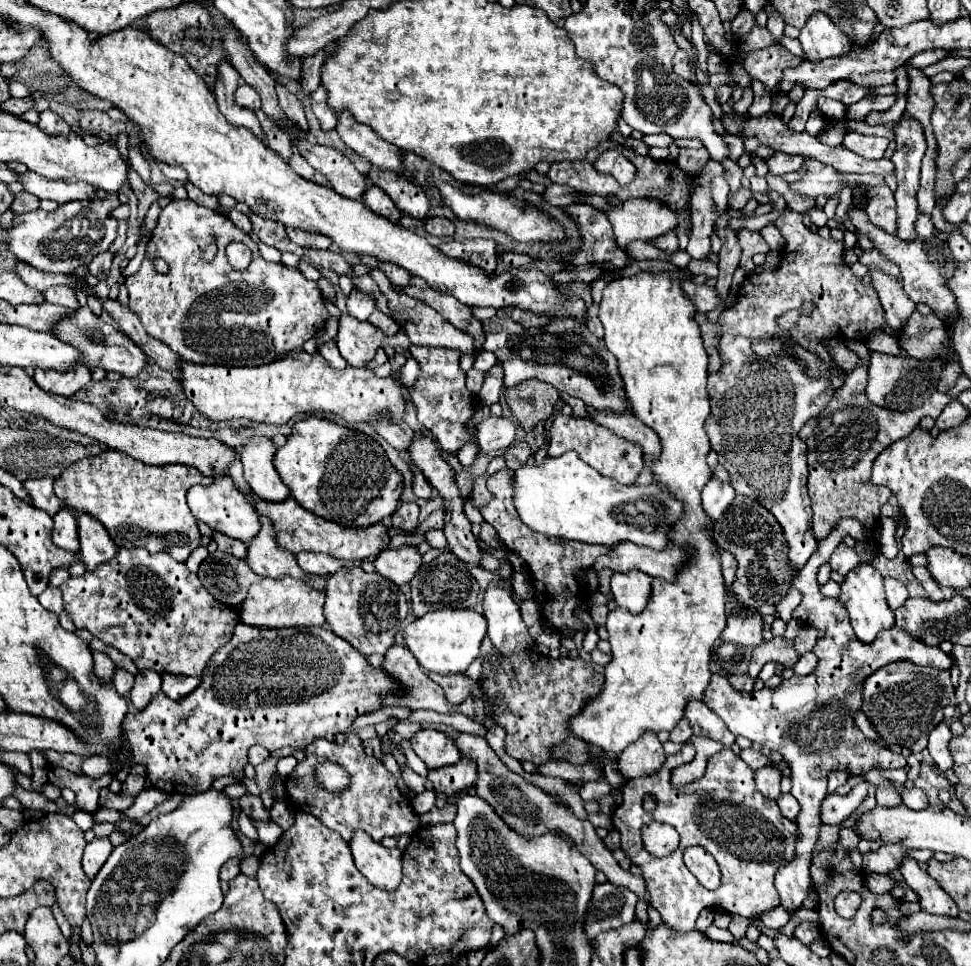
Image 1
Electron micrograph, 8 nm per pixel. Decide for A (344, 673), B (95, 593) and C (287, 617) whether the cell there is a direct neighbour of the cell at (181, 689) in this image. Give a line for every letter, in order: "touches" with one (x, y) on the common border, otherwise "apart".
A: touches (184, 696)
B: touches (180, 674)
C: apart

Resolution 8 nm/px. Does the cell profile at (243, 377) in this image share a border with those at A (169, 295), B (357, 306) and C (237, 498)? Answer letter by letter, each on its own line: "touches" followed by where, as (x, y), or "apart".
A: touches (239, 366)
B: apart
C: apart

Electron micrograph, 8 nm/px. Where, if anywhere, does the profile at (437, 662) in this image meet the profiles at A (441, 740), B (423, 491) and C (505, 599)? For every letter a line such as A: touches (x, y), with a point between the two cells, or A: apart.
A: apart
B: apart
C: touches (486, 622)

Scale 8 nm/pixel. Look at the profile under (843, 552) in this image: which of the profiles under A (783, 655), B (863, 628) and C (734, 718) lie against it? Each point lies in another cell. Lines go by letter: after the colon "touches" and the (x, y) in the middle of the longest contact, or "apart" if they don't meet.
A: apart
B: touches (853, 569)
C: touches (834, 550)

